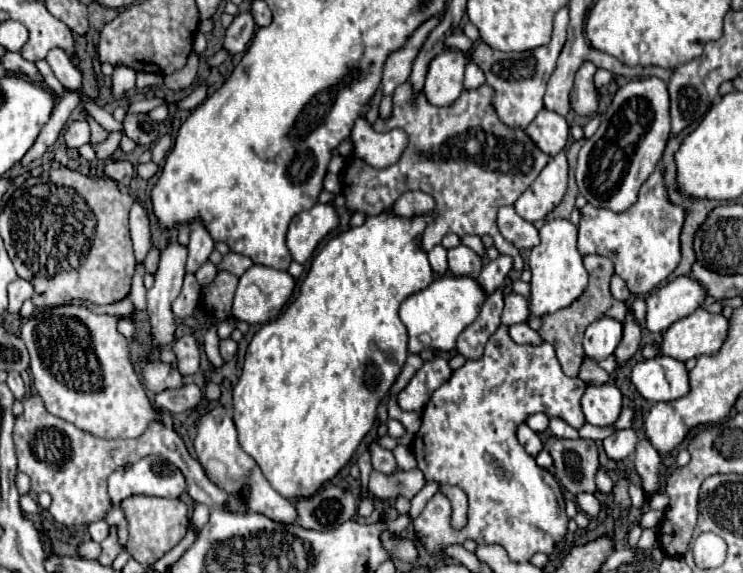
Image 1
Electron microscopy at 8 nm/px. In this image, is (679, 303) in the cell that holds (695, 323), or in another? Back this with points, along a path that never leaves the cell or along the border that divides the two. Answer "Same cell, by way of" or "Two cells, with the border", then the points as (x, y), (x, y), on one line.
Two cells, with the border (663, 334), (675, 321), (687, 317), (687, 315), (690, 315), (703, 305)

